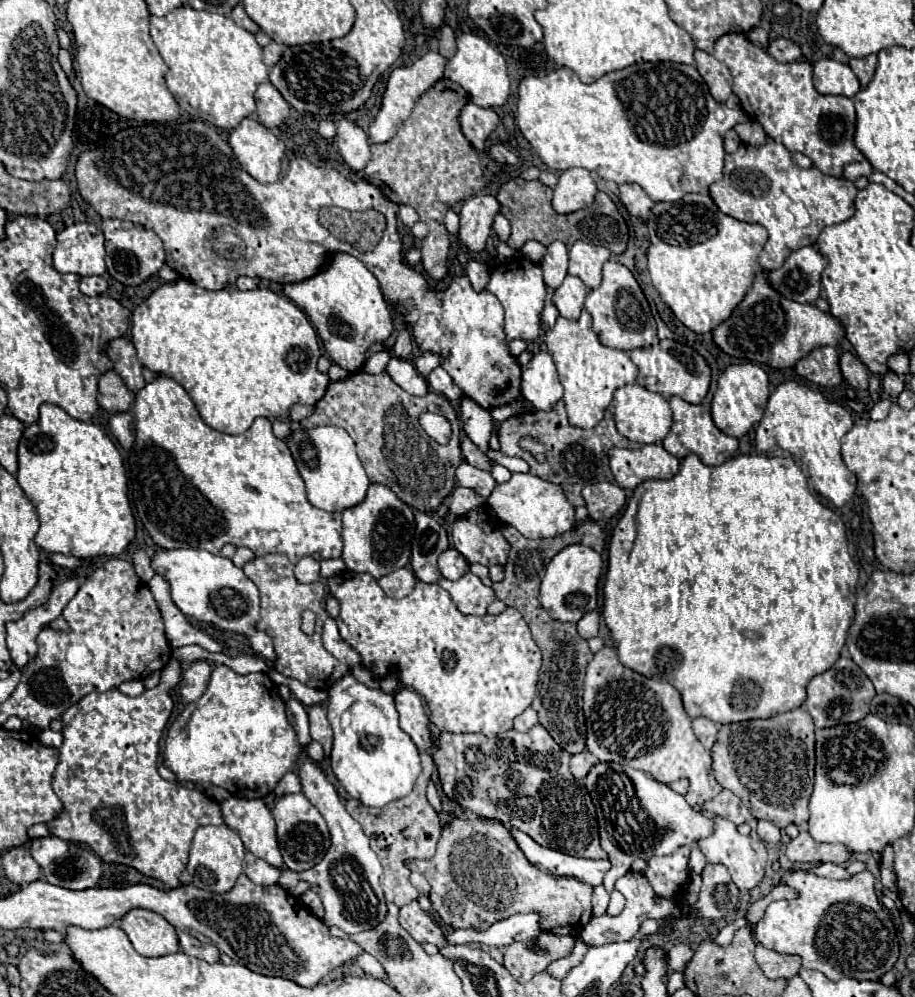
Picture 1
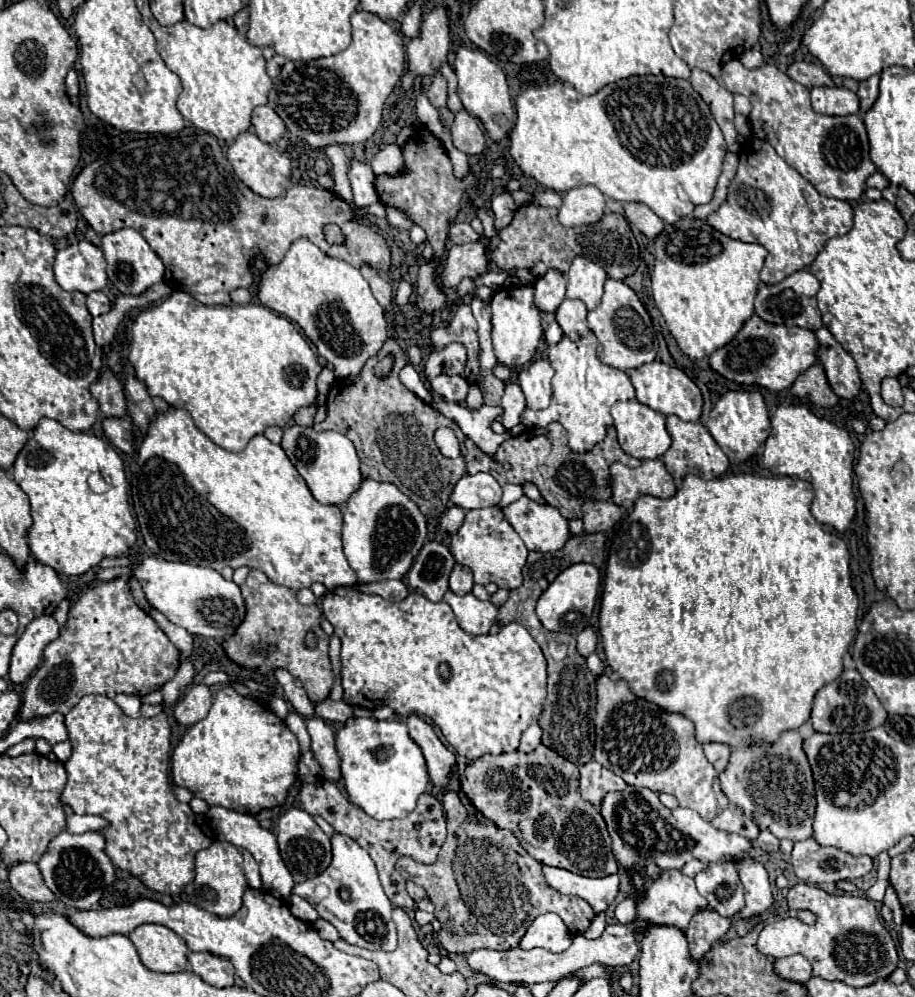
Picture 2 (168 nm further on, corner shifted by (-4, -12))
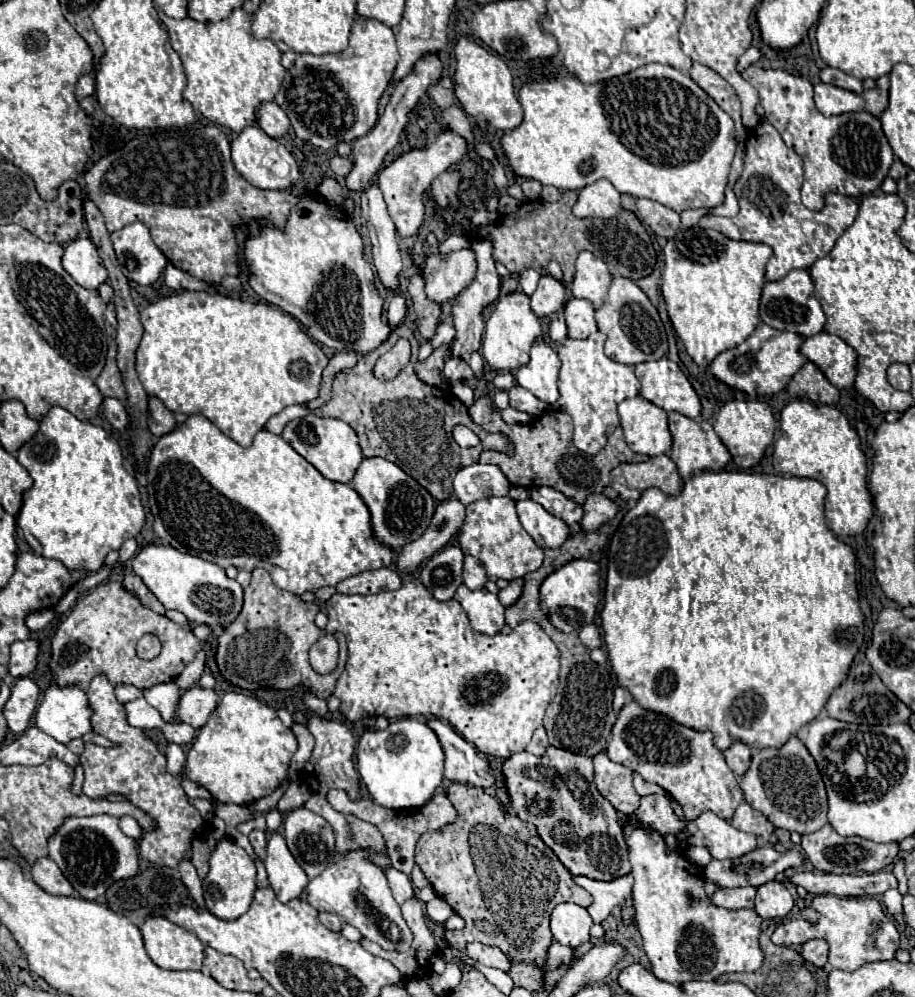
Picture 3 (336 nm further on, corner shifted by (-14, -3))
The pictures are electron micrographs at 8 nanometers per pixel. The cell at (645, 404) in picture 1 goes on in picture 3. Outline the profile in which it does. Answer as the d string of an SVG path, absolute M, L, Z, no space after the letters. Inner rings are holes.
M641 396L627 398L617 406L625 442L637 454L657 456L671 450L667 412Z

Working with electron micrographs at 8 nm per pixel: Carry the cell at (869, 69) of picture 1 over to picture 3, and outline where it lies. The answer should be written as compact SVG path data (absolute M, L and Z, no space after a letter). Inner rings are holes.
M889 76L879 78L873 90L865 90L863 100L865 100L865 110L879 118L889 104Z

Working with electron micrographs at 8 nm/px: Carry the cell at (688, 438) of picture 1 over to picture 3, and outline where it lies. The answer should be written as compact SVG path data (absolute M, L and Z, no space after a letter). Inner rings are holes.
M671 412L669 414L669 430L671 430L671 436L673 436L671 460L677 464L679 476L683 480L687 480L689 476L701 472L701 470L703 472L719 472L731 460L729 450L719 440L713 426L709 422L705 422L705 420L691 420L691 418L683 416L683 414Z

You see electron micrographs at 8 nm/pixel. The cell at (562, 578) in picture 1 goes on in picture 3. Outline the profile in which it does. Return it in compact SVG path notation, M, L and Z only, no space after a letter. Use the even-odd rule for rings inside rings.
M571 560L567 564L563 564L561 568L557 568L555 572L551 572L539 588L541 608L547 614L547 618L551 620L551 624L561 632L573 632L573 630L579 630L579 628L591 624L597 604L599 604L599 582L601 582L601 570L591 560ZM567 608L575 610L575 618L565 616Z

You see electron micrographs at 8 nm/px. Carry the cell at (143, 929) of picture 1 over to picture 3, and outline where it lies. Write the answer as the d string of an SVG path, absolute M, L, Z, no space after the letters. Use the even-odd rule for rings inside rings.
M151 916L141 926L149 958L163 970L201 970L205 958L203 942L189 930L163 916Z

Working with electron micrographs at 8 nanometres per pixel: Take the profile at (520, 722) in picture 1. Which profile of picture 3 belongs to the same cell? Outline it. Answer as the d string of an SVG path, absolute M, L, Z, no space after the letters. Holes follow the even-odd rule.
M537 728L533 738L531 738L531 744L529 744L529 752L535 754L535 756L543 756L545 750L547 750L549 742L547 742L547 734L545 734L545 728Z

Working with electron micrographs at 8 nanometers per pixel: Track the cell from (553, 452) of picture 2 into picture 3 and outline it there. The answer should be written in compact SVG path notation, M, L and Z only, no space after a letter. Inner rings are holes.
M481 396L471 408L469 414L473 422L481 424L487 432L497 432L501 430L507 434L515 446L515 456L509 458L507 454L499 452L483 452L479 462L485 464L495 464L501 468L501 472L507 476L511 486L523 486L523 488L539 488L539 486L549 486L559 492L563 492L569 500L583 504L589 494L601 492L609 496L611 500L617 498L617 492L611 490L609 486L609 472L619 464L619 460L613 456L609 450L601 450L597 456L583 454L573 446L573 422L567 412L553 410L539 420L529 422L529 424L507 424L501 418L499 408L493 404L491 396Z

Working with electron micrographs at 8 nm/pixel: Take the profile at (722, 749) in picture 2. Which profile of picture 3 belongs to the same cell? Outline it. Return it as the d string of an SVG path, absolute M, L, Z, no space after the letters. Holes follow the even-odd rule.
M733 742L729 750L725 750L725 760L729 764L729 768L741 776L749 770L749 764L751 764L751 748L743 742Z

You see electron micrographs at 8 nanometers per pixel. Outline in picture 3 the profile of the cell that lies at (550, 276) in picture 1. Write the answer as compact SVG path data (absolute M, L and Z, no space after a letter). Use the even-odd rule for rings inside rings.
M541 276L537 290L531 294L531 310L535 316L545 318L563 308L565 304L565 286L553 276Z

